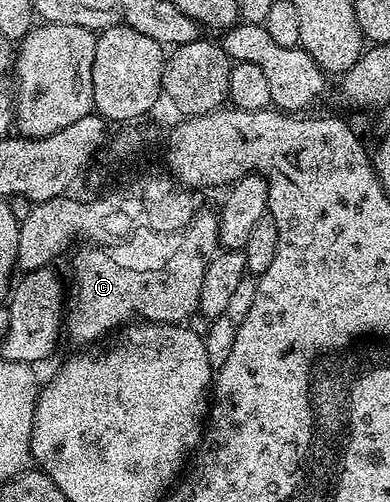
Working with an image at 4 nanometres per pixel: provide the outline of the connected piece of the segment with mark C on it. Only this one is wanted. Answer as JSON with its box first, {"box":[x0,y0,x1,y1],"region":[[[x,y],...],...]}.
{"box":[63,209,219,345],"region":[[[209,209],[202,210],[201,213],[203,218],[198,219],[193,230],[189,231],[189,236],[185,238],[184,246],[177,251],[176,258],[173,258],[168,273],[137,275],[131,271],[122,271],[90,245],[82,246],[82,251],[74,250],[73,283],[71,279],[71,294],[67,299],[63,320],[63,331],[67,339],[81,343],[77,345],[93,345],[134,321],[181,325],[189,321],[185,319],[196,316],[203,293],[205,270],[219,247],[217,215]]]}

